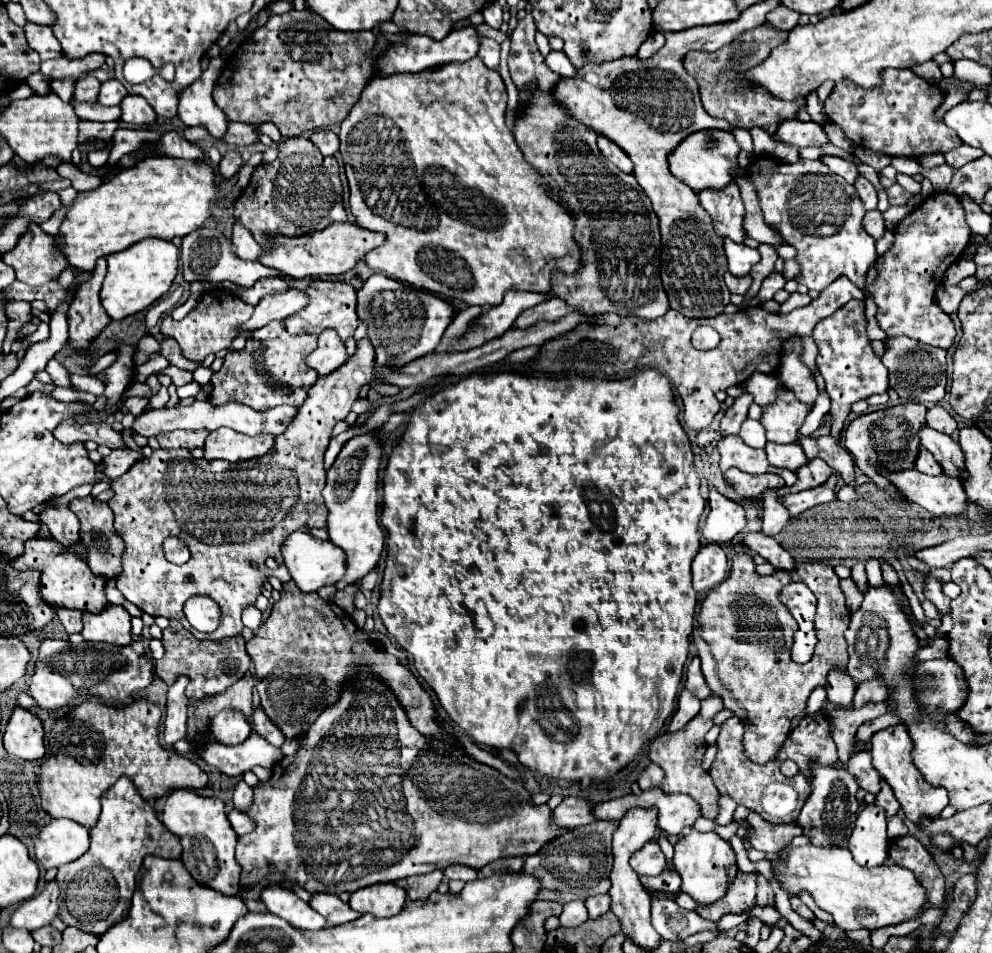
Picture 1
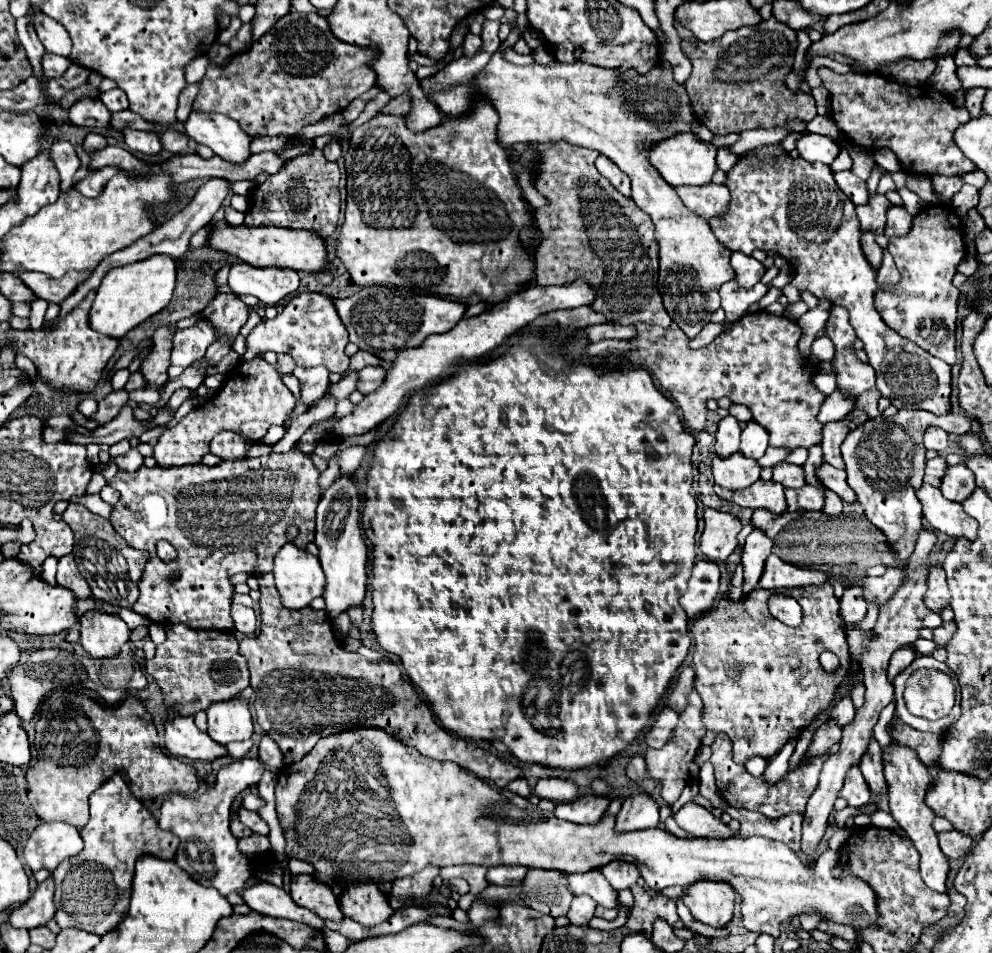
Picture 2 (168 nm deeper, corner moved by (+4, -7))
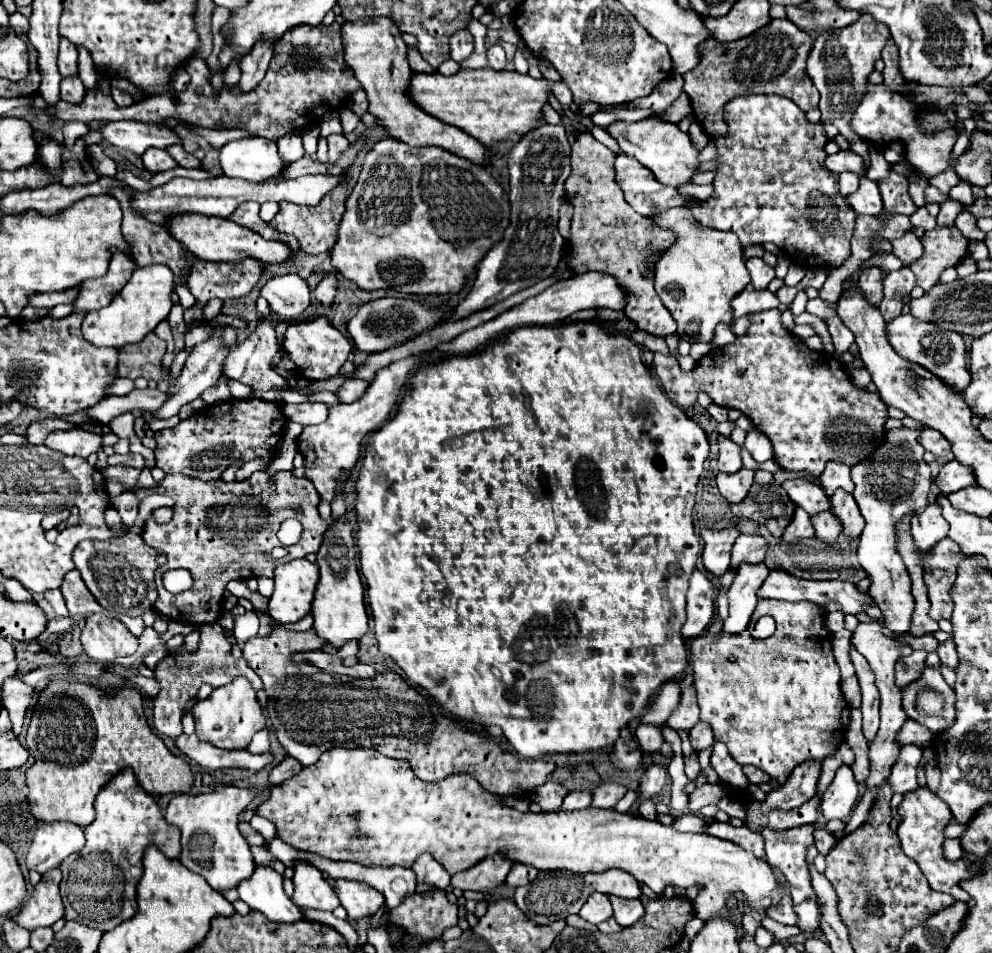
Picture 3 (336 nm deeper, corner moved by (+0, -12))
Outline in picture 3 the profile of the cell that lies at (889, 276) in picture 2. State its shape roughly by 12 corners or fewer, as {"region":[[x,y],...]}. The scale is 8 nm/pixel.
{"region":[[908,267],[886,273],[880,311],[886,321],[902,313],[916,287]]}

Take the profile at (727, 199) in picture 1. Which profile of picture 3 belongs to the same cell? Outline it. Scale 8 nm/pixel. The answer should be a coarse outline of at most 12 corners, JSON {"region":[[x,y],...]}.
{"region":[[632,157],[614,161],[628,205],[644,217],[652,207],[702,203],[682,195]]}

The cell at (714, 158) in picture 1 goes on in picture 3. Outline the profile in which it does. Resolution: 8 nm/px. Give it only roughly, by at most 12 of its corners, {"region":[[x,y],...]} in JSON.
{"region":[[676,123],[606,131],[664,185],[690,185],[700,151]]}

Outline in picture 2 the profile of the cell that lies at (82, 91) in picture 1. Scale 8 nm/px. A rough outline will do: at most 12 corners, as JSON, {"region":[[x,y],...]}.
{"region":[[82,98],[70,108],[76,126],[110,128],[112,114],[100,100]]}

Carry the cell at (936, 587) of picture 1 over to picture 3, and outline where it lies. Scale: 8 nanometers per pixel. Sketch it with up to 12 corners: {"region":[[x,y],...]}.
{"region":[[952,639],[942,641],[936,653],[944,665],[956,667],[958,653]]}

